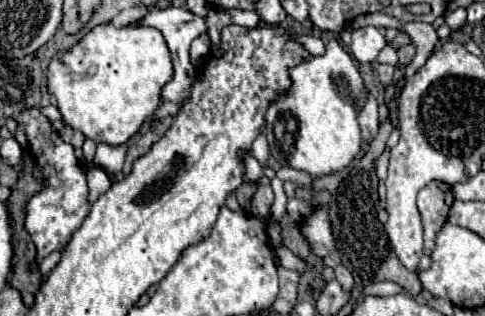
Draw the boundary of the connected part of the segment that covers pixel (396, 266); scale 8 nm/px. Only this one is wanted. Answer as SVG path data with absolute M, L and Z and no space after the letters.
M386 120L380 126L378 138L374 138L374 142L370 142L368 152L358 160L358 164L354 164L354 168L348 172L348 176L340 182L338 190L332 196L332 202L328 204L328 212L330 212L330 220L332 220L332 230L334 230L336 250L340 254L340 262L352 272L352 276L356 280L356 288L364 288L370 282L390 280L390 282L400 284L410 296L418 296L422 292L422 284L418 280L418 274L406 270L400 264L398 256L394 254L394 250L388 242L384 226L376 216L376 200L378 200L376 160L384 152L390 132L392 132L392 126Z

